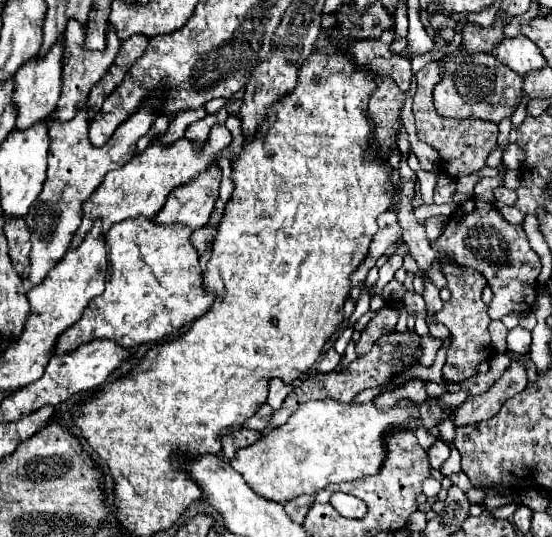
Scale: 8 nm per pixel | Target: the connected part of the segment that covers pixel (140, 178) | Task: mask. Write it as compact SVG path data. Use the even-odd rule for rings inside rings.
M217 124L211 128L209 138L203 144L189 142L187 138L181 138L169 146L155 142L145 152L135 154L123 168L111 170L105 176L105 180L101 182L101 186L83 202L83 220L71 240L71 250L83 242L85 234L93 228L95 220L99 220L99 218L103 222L103 232L107 232L111 228L111 224L123 222L127 218L137 218L137 216L145 216L149 220L155 218L155 214L163 208L167 194L175 186L187 184L187 180L191 180L195 174L203 172L211 162L217 160L217 154L223 148L227 148L229 144L231 144L229 130L225 128L225 124Z

